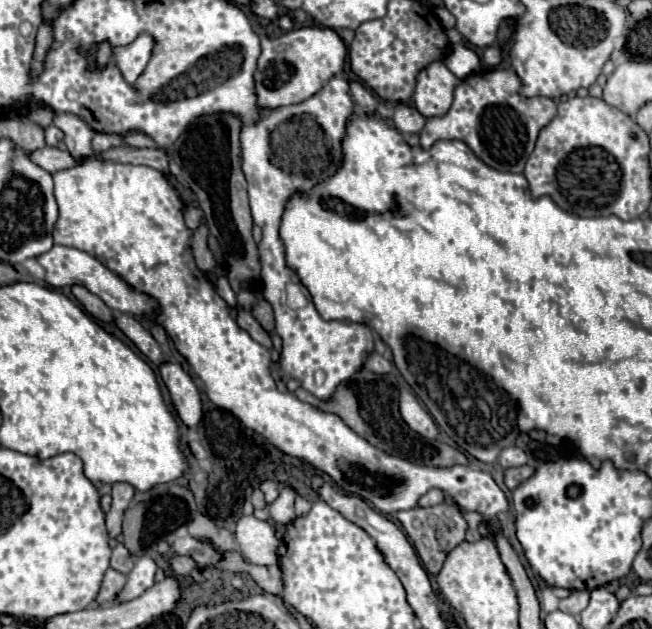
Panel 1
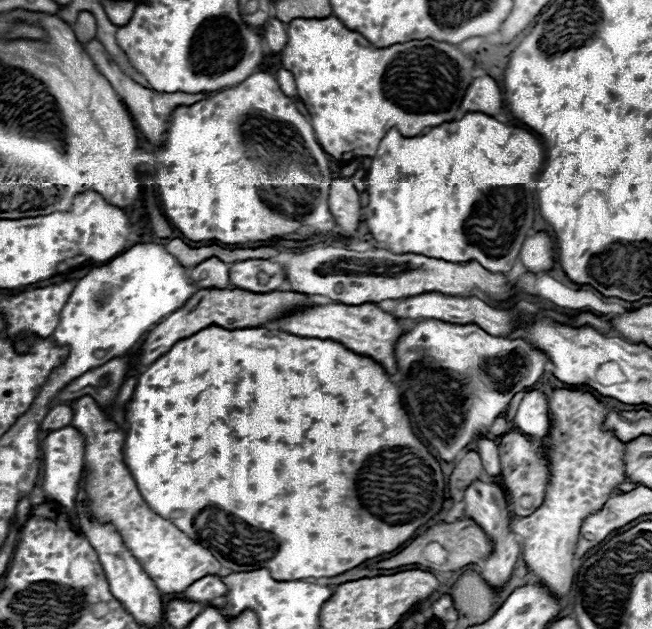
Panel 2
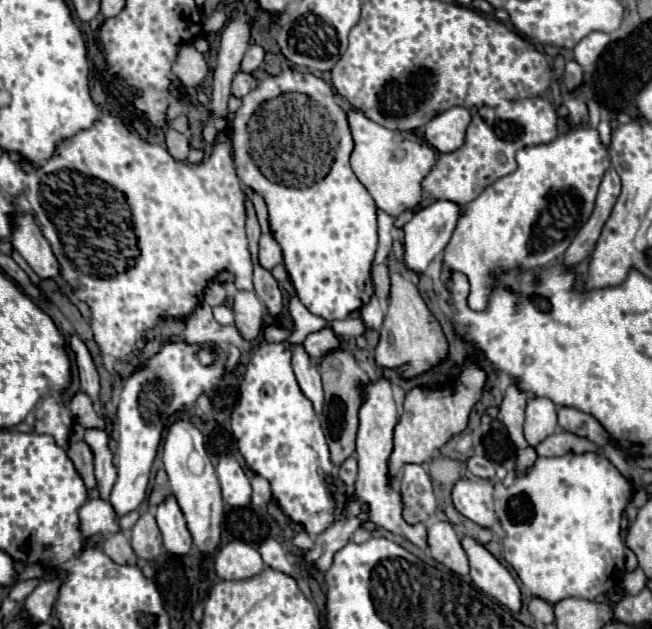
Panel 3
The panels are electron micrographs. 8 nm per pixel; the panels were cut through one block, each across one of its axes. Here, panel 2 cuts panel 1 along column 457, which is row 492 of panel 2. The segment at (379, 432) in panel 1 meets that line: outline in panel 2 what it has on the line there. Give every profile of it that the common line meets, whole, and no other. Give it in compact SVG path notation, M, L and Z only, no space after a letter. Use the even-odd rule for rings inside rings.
M468 452L452 470L450 478L448 478L448 490L450 490L450 498L454 502L460 502L464 498L466 488L474 482L480 480L484 476L484 468L480 462L480 456L476 452Z

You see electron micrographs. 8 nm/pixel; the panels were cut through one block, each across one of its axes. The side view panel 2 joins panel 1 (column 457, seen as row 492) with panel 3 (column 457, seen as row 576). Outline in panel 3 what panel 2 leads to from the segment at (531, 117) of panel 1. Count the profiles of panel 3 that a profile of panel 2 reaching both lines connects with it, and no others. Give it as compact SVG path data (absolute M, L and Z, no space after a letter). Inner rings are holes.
M524 98L516 102L502 102L500 106L484 106L472 116L472 122L466 132L464 146L450 152L440 154L430 174L424 178L422 188L430 192L438 200L452 200L460 206L472 202L480 196L484 188L488 188L494 180L512 174L516 170L516 152L524 146L548 144L556 138L556 110L546 98ZM498 154L504 154L506 162L500 162Z

